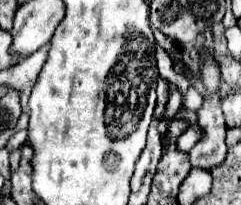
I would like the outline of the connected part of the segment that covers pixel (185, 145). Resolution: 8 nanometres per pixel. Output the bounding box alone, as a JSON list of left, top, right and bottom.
[176,125,200,153]

